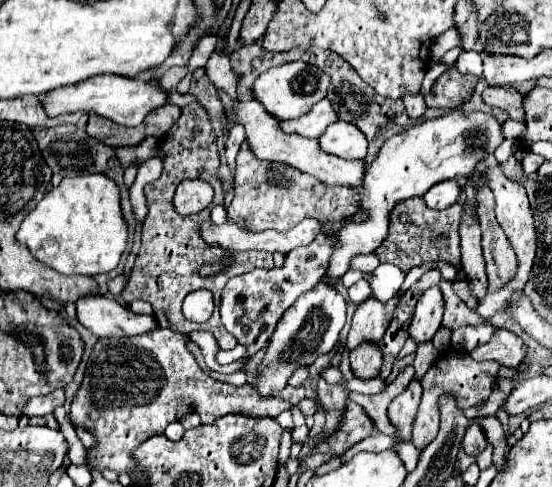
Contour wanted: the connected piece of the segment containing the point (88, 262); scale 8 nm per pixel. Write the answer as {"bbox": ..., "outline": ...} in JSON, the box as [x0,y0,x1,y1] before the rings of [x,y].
{"bbox":[16,174,128,276],"outline":[[[106,174],[62,178],[62,182],[52,188],[24,218],[16,238],[28,246],[36,260],[65,275],[98,276],[114,270],[128,246],[128,222],[122,216],[118,184],[112,178],[106,178]]]}

